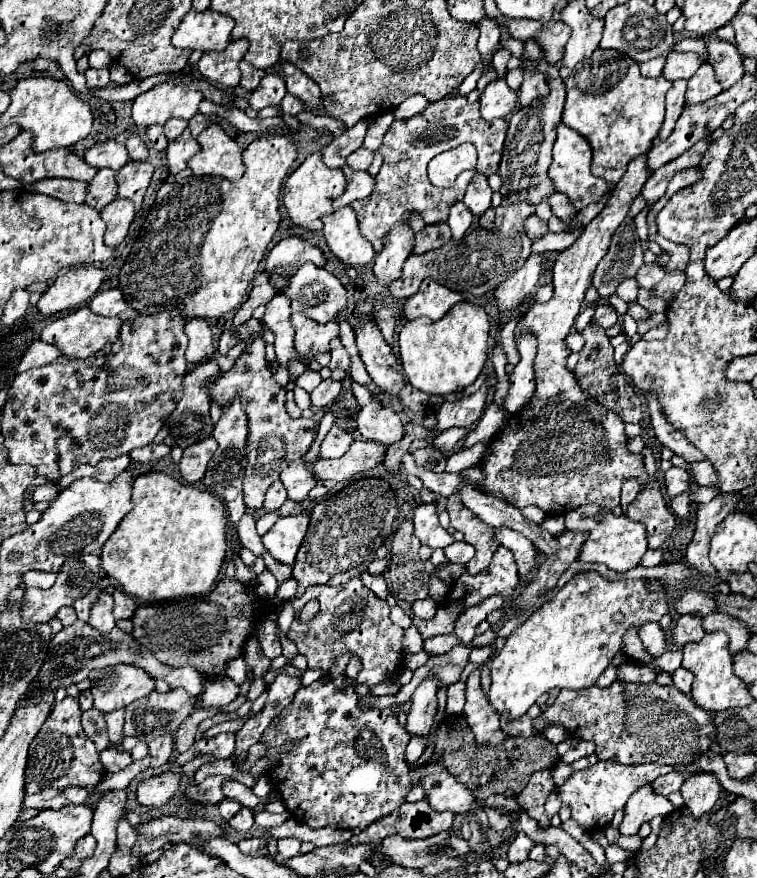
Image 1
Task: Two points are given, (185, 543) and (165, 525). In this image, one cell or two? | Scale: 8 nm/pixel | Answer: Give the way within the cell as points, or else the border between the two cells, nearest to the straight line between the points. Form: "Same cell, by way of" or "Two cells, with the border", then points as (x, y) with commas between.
Same cell, by way of (174, 535)

